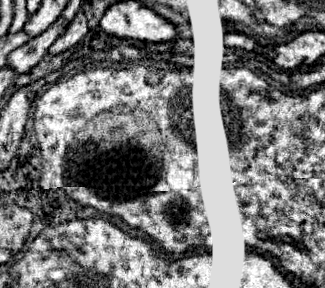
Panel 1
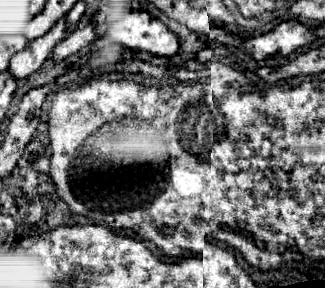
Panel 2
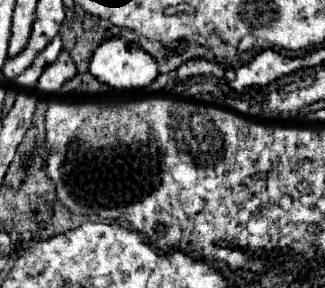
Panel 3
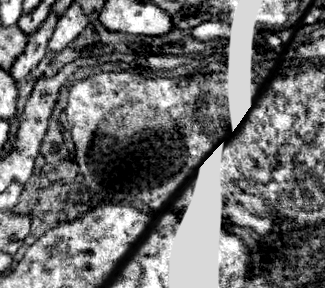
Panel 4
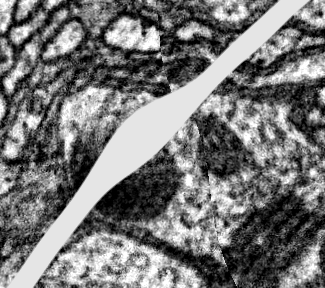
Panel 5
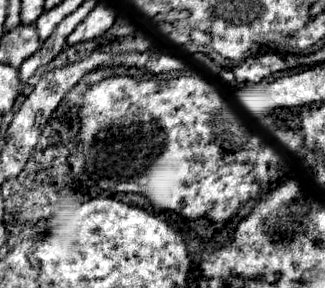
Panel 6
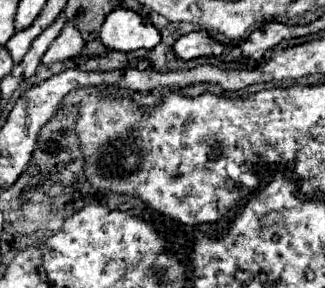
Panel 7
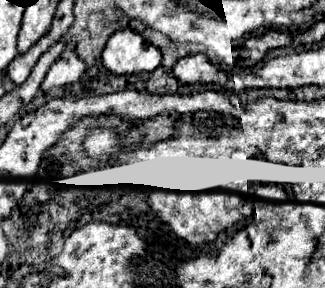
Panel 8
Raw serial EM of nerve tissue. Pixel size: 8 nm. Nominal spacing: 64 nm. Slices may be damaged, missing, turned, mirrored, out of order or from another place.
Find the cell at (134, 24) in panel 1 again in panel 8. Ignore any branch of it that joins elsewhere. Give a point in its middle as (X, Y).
(126, 52)

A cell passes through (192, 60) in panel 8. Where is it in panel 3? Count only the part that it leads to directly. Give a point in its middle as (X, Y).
(191, 68)

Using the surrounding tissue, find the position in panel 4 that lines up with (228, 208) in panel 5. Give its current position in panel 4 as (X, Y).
(237, 181)

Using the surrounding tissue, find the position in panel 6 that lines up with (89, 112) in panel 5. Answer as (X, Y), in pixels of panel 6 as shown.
(112, 101)

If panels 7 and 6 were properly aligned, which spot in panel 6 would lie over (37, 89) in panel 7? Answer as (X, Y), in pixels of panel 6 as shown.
(55, 75)

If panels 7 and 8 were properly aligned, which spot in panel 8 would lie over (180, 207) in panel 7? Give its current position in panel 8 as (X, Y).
(183, 230)

